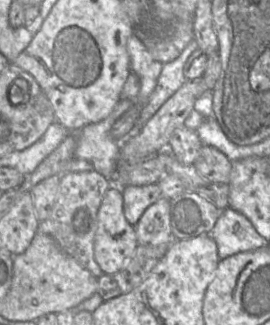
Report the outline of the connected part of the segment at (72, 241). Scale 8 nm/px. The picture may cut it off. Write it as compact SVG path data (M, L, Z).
M95 170L68 172L63 173L60 177L59 189L52 213L48 219L40 221L38 231L54 238L63 251L76 259L84 268L98 278L104 274L94 257L94 240L98 227L98 211L106 191L112 185L114 186L114 183L112 184L110 180Z

